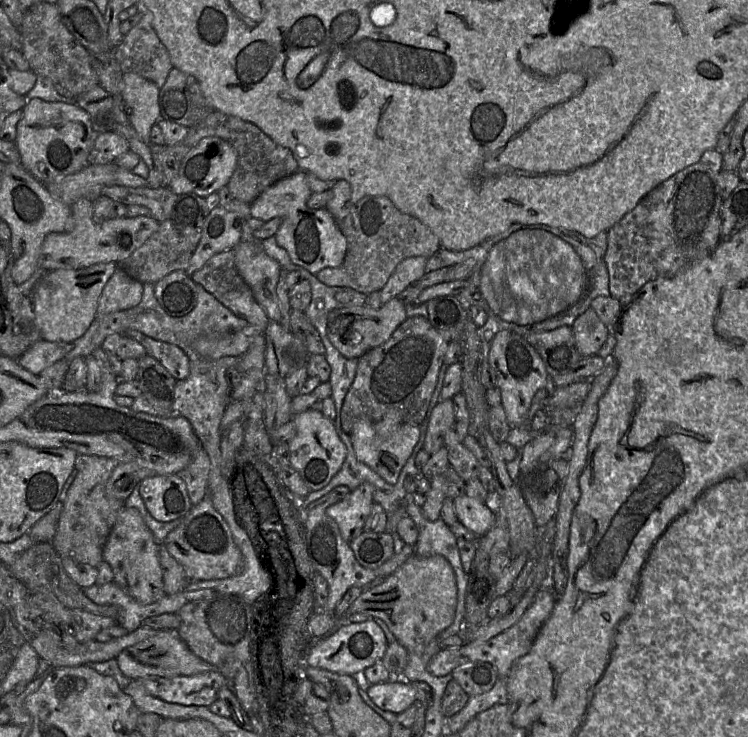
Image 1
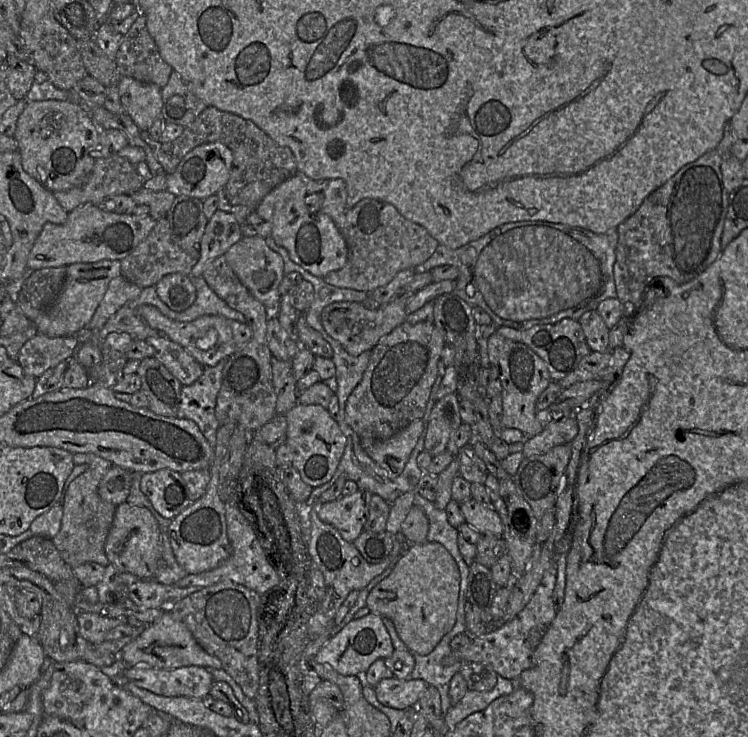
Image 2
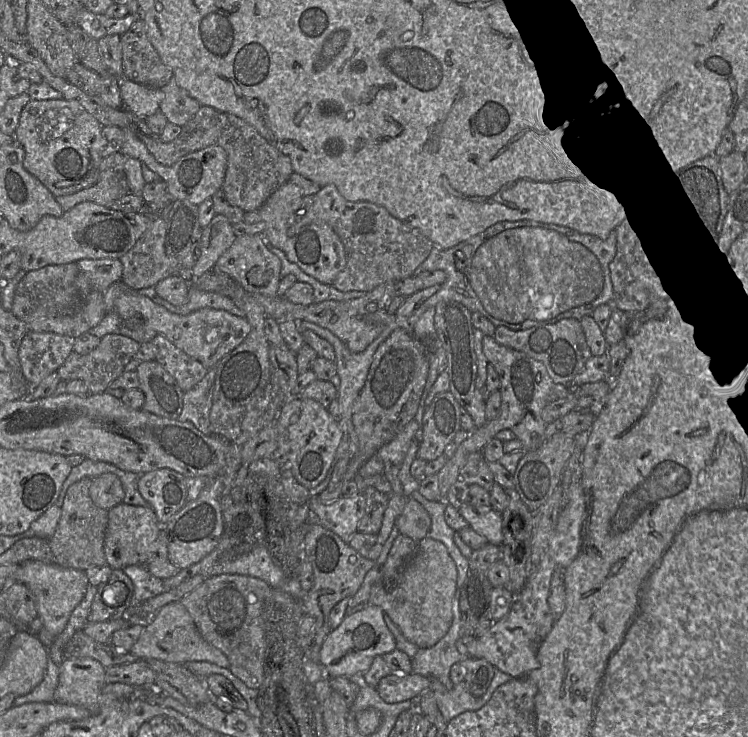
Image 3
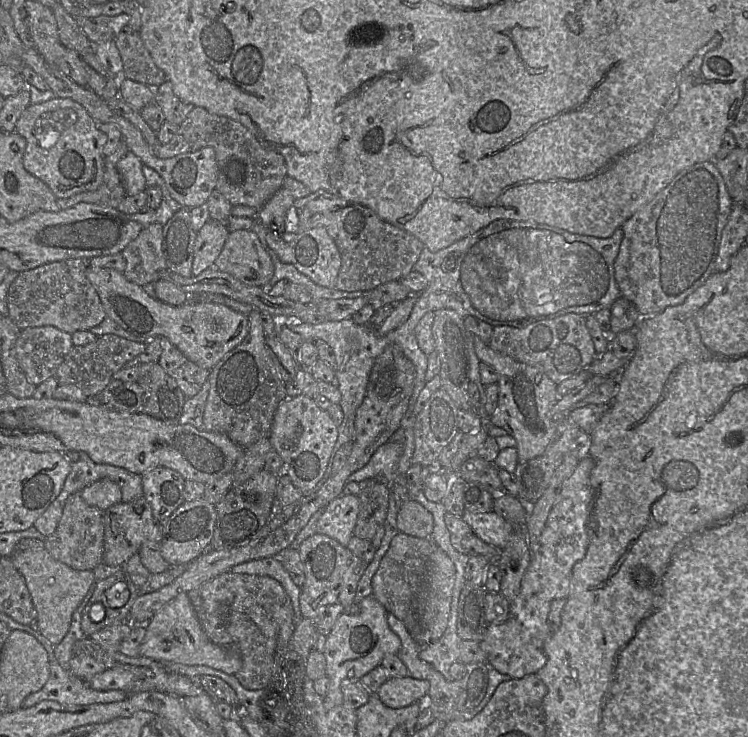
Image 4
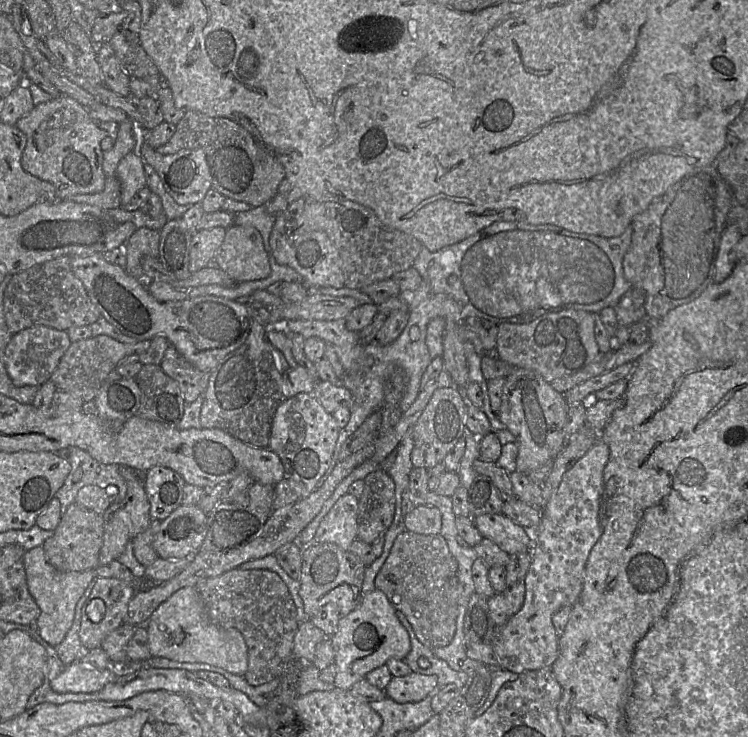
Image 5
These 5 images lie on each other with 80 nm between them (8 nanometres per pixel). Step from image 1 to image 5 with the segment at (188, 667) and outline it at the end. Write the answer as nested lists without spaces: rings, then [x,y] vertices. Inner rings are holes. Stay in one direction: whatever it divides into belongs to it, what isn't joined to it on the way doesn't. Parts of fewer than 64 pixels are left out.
[[[196,586],[184,587],[170,596],[149,621],[148,646],[153,657],[208,663],[237,675],[248,671],[248,647],[243,634],[236,628],[225,628],[210,620]]]

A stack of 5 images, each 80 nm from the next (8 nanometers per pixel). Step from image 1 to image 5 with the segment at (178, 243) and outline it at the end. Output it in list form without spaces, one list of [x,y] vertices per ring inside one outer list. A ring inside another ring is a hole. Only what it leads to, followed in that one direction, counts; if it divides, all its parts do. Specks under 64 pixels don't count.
[[[139,228],[128,240],[126,251],[128,254],[126,272],[148,288],[153,279],[144,274],[142,261],[145,256],[160,256],[160,231]]]

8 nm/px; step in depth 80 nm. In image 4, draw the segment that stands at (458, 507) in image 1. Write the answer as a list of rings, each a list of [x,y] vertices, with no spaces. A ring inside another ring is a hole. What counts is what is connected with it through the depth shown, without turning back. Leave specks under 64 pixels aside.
[[[465,510],[462,519],[471,527],[475,535],[500,550],[507,545],[514,528],[511,522],[494,510],[481,513]]]

